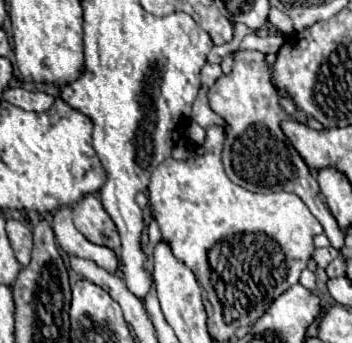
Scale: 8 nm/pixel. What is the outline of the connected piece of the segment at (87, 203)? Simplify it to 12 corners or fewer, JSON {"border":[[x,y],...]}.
{"border":[[97,196],[73,206],[75,228],[115,252],[119,232]]}

